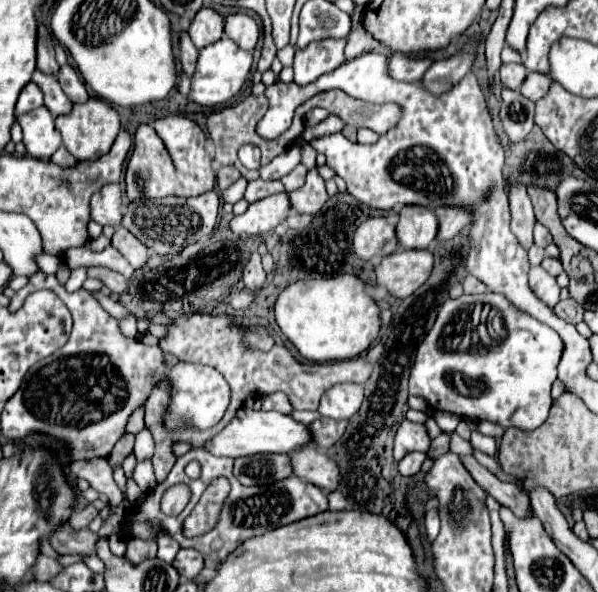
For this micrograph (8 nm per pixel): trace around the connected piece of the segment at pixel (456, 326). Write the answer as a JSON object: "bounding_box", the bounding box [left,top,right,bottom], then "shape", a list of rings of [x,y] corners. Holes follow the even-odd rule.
{"bounding_box":[409,293,563,431],"shape":[[[483,293],[483,295],[463,295],[459,299],[447,299],[437,315],[433,329],[427,333],[425,341],[419,345],[417,359],[409,377],[409,395],[417,395],[429,401],[431,409],[449,411],[463,419],[491,421],[503,429],[517,427],[523,431],[533,431],[545,423],[551,409],[551,385],[557,379],[557,365],[561,361],[563,341],[545,323],[531,319],[525,311],[517,311],[505,295]],[[461,375],[469,393],[461,395],[453,383],[453,377]]]}

